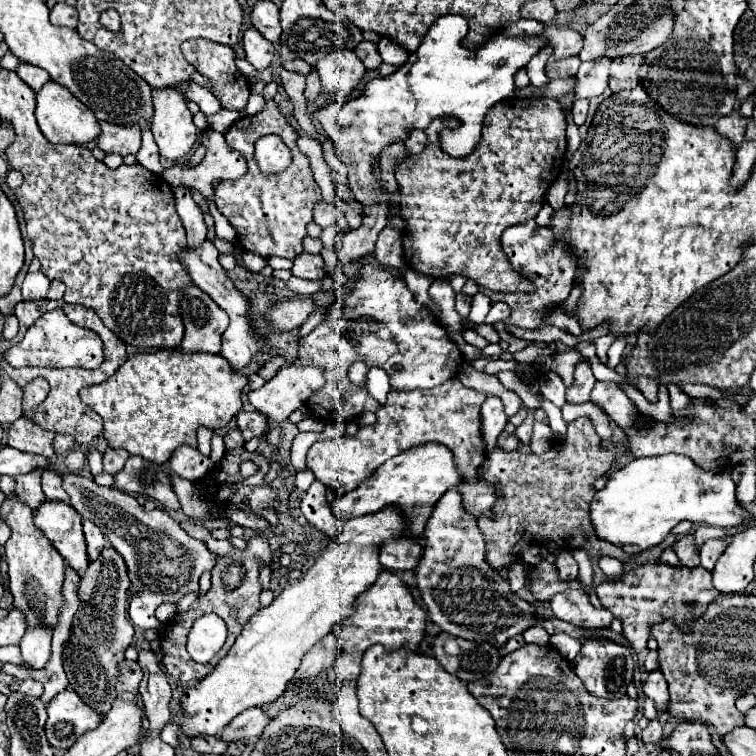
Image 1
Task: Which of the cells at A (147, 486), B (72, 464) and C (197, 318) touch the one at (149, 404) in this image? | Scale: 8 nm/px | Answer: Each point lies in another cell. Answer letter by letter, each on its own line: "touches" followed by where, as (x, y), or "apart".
A: touches (148, 459)
B: apart
C: touches (199, 352)

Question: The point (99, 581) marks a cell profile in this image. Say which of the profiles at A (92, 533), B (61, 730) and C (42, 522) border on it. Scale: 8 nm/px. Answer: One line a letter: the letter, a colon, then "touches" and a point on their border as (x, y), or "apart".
A: touches (100, 553)
B: touches (86, 703)
C: touches (86, 569)

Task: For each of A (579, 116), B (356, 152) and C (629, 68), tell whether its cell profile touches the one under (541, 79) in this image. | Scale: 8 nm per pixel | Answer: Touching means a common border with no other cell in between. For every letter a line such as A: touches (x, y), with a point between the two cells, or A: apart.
A: apart
B: touches (535, 54)
C: apart

